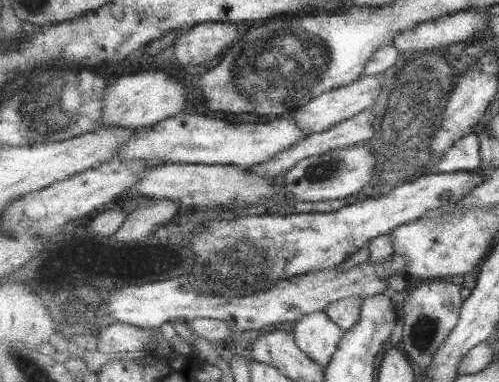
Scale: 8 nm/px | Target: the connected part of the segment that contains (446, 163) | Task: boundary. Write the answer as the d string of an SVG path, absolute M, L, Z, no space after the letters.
M477 135L461 139L445 154L440 163L436 163L433 173L459 173L459 171L477 171L482 164L481 147Z

